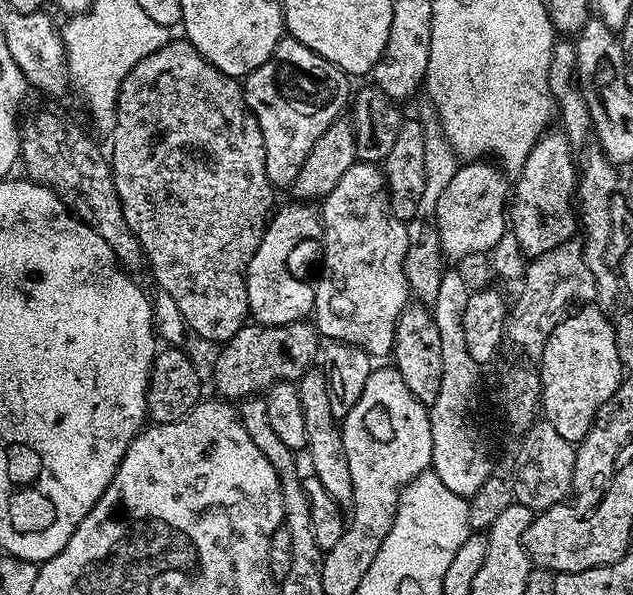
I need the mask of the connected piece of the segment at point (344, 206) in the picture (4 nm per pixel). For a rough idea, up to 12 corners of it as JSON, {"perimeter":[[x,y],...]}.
{"perimeter":[[361,160],[320,206],[313,325],[393,351],[406,223]]}

